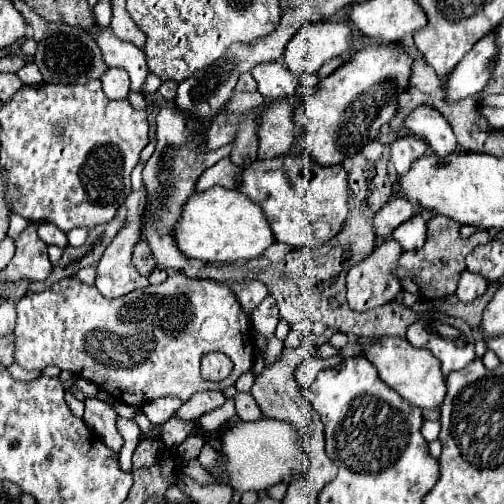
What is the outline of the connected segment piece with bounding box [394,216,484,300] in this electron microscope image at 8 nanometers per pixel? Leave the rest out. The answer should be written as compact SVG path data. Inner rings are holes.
M432 216L428 220L428 232L426 232L424 246L420 250L402 252L402 258L398 258L394 266L394 276L400 280L402 290L422 296L424 300L454 294L456 282L460 280L460 274L466 270L464 258L472 252L474 246L480 244L482 234L484 230L478 230L478 234L464 240L460 236L460 224L448 220L446 216Z

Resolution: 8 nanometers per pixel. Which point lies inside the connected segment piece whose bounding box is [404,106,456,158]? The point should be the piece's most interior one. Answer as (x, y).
(426, 121)

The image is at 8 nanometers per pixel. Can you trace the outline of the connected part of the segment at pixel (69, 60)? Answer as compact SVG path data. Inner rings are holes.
M50 22L44 38L38 42L36 54L32 56L36 66L40 68L44 80L48 84L76 84L76 82L88 82L102 76L106 70L100 50L94 42L94 38L80 26L68 26L60 22Z

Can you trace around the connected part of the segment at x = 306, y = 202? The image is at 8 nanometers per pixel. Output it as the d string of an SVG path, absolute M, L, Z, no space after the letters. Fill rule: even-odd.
M284 154L272 160L256 160L246 168L238 190L264 208L276 240L290 244L292 248L306 246L306 222L312 224L312 236L320 244L324 244L342 230L342 224L350 212L348 174L344 172L344 168L324 168L302 154L300 158L298 154ZM298 240L304 240L304 244L298 244Z

